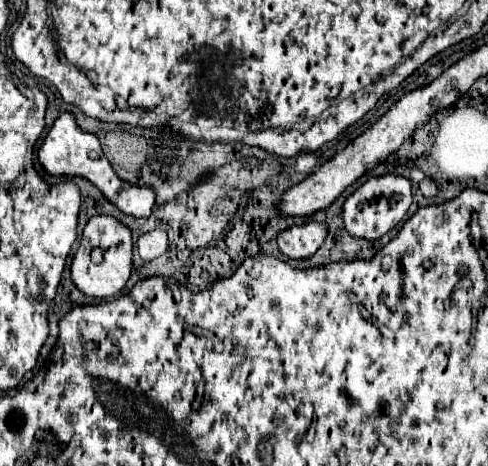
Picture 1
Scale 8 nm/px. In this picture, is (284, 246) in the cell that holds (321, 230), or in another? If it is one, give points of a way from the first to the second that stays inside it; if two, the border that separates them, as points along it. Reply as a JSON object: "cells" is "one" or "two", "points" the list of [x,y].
{"cells":"one","points":[[308,240],[307,250]]}

